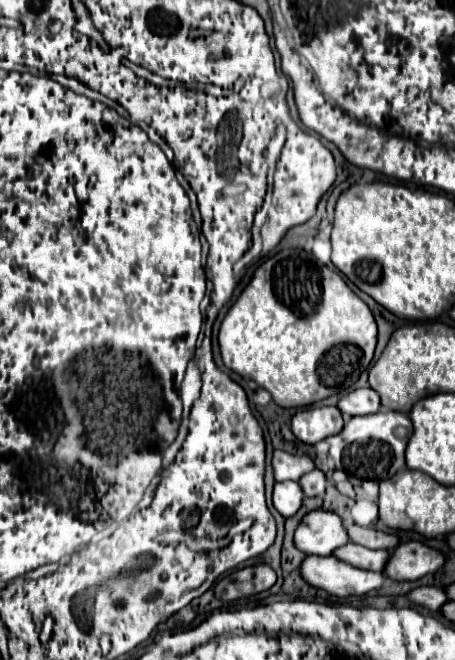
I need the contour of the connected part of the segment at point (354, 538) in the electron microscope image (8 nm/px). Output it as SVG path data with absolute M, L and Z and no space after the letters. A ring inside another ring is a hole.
M350 524L346 526L346 532L350 536L350 542L356 542L360 546L368 546L368 548L374 548L374 550L392 550L400 540L398 536L394 534L386 534L386 532L380 532L380 530L374 530L374 528L362 528L358 524Z

